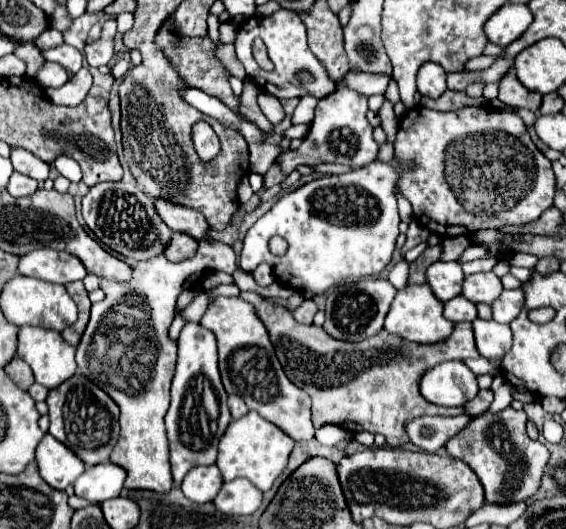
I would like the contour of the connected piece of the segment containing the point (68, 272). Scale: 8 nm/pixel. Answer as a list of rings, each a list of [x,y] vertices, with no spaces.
[[[42,248],[20,258],[18,274],[56,284],[70,284],[74,280],[82,280],[88,272],[82,262],[72,254]]]

